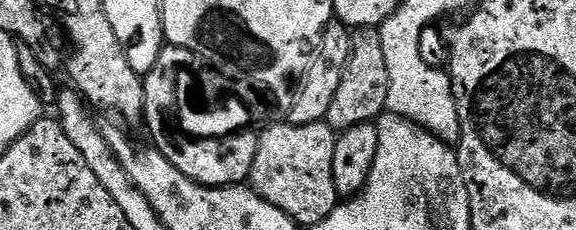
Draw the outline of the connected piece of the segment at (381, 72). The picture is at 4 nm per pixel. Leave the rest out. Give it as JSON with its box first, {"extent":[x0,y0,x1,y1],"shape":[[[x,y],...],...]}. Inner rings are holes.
{"extent":[326,27,389,131],"shape":[[[359,27],[354,30],[351,39],[351,58],[345,67],[345,75],[341,75],[341,83],[337,92],[333,95],[333,104],[330,105],[326,115],[326,123],[329,128],[342,131],[358,125],[369,125],[379,120],[382,113],[387,112],[387,100],[389,99],[389,70],[385,64],[385,51],[381,47],[379,30],[375,27]]]}

